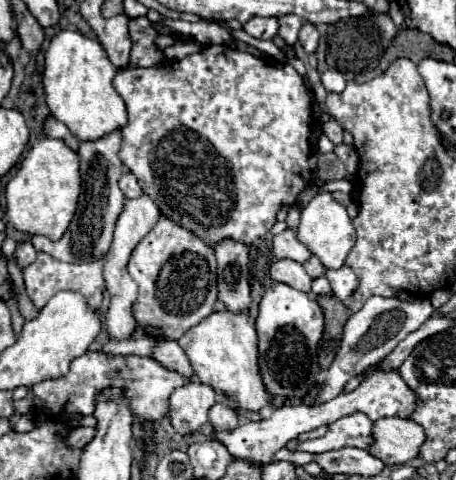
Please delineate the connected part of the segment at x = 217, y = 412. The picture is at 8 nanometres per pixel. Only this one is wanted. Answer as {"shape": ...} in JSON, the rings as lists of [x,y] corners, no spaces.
{"shape":[[[216,402],[210,408],[210,424],[216,430],[234,430],[240,424],[240,420],[230,406],[226,406],[224,402]]]}

